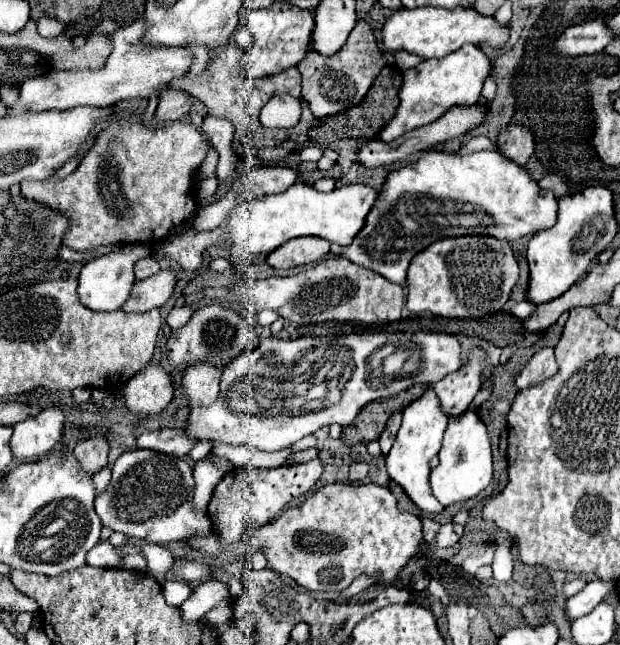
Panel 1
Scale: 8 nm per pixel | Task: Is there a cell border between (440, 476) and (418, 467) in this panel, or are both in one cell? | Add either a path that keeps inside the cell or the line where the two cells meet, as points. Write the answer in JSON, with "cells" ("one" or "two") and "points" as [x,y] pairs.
{"cells":"two","points":[[431,469],[429,479],[432,494],[435,496],[435,499],[438,499],[438,502],[440,502],[440,504],[442,504],[442,506],[445,507]]}

